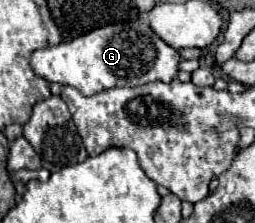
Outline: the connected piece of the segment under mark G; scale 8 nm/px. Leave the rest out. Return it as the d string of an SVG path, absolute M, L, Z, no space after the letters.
M131 21L93 29L71 41L61 41L31 55L33 71L49 83L71 85L83 95L95 95L113 87L137 87L153 81L171 83L179 73L179 51L153 33L147 23Z

